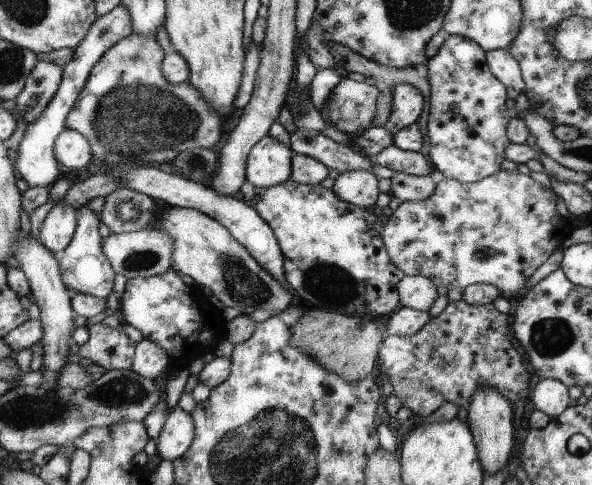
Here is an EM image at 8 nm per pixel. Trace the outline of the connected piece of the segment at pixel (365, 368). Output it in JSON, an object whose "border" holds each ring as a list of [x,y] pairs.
{"border":[[[312,308],[292,328],[291,340],[296,348],[315,358],[332,373],[339,374],[345,381],[356,382],[373,374],[379,347],[387,336],[387,320],[386,317],[361,317]]]}

